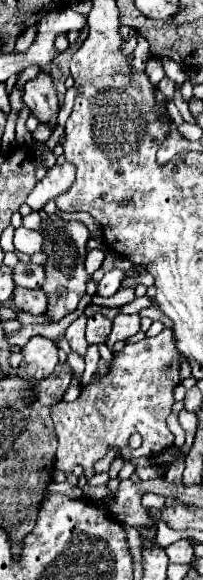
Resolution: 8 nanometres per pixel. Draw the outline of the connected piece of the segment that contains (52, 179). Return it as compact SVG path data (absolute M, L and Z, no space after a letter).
M65 161L61 165L53 165L29 193L27 205L33 207L33 211L41 211L49 199L55 199L57 195L61 195L61 191L67 191L73 179L75 179L75 167L71 163Z

